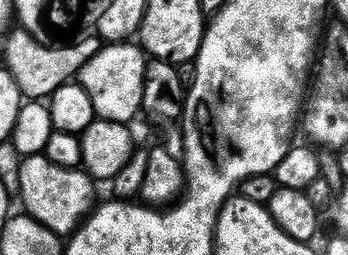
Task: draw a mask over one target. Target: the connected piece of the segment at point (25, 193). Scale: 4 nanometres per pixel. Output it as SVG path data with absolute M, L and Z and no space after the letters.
M47 155L25 157L20 162L20 196L27 216L44 225L52 233L71 235L93 212L96 201L97 182L83 168L67 169L50 163Z

